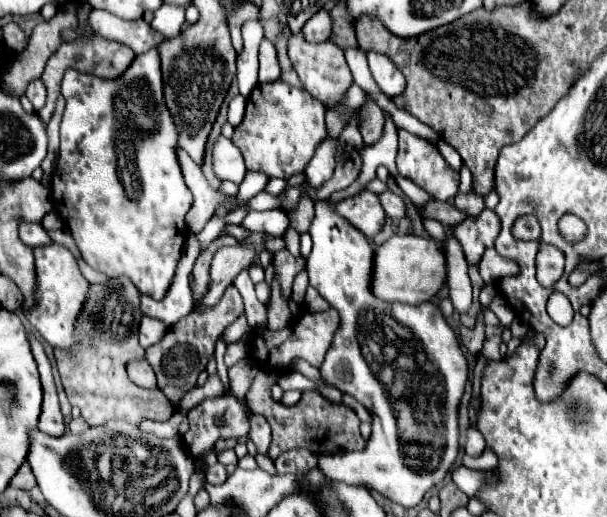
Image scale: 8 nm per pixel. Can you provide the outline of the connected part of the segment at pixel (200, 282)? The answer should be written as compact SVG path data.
M221 236L217 240L213 240L197 258L195 266L193 266L193 284L191 284L191 292L193 292L193 300L195 304L199 304L199 300L203 300L203 292L207 292L207 284L209 284L209 264L213 254L221 248L221 246L235 246L237 240L233 236Z

